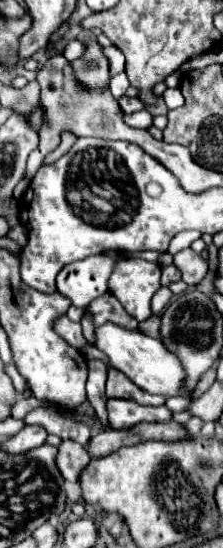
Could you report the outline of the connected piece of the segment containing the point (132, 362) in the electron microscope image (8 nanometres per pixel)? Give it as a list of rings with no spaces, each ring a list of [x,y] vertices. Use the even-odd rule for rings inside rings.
[[[106,322],[98,326],[94,336],[96,336],[96,348],[108,356],[110,366],[124,372],[136,386],[140,386],[150,394],[160,394],[166,398],[180,396],[184,368],[180,360],[162,346],[160,340],[144,334],[140,328],[124,328],[114,322]]]

